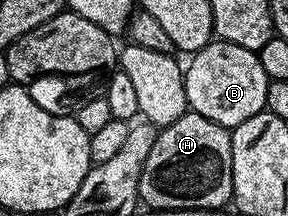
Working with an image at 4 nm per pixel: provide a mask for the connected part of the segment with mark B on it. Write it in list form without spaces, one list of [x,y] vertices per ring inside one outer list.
[[[213,39],[188,61],[183,74],[187,104],[205,119],[213,119],[213,123],[230,131],[266,110],[268,80],[258,53],[237,47],[237,43]]]

